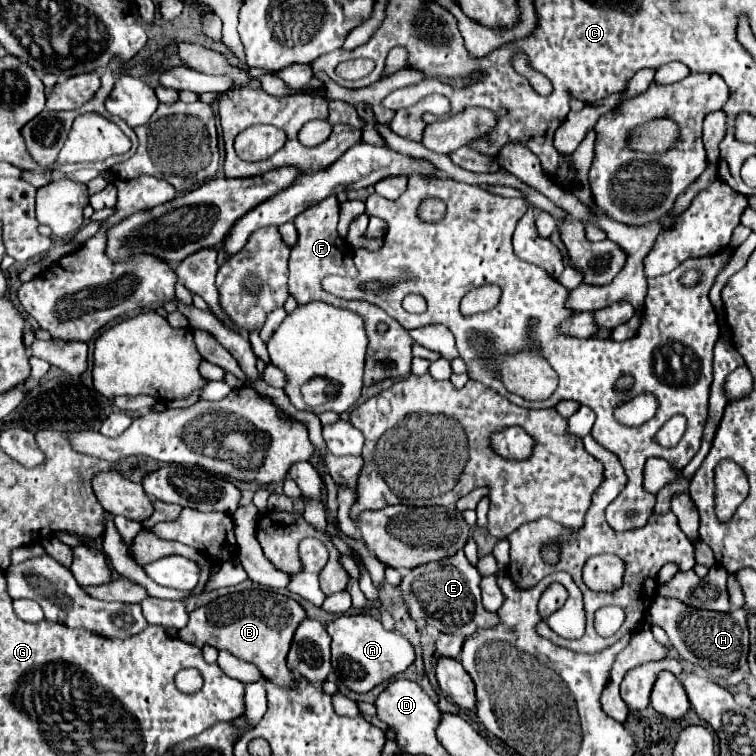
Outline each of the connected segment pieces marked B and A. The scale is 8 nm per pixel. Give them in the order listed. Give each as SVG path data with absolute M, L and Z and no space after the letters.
M247 590L223 596L223 606L221 598L217 598L207 606L193 610L187 626L179 632L179 638L199 648L207 644L217 650L229 650L237 658L253 662L265 676L293 676L285 666L285 658L291 648L293 634L303 620L305 610L295 600L277 592Z
M353 614L353 616L339 616L337 620L327 624L327 632L333 638L331 654L333 654L333 668L339 674L339 680L353 692L369 692L377 684L389 680L395 674L407 670L407 666L415 660L415 652L411 642L399 634L389 632L383 624L367 614Z

